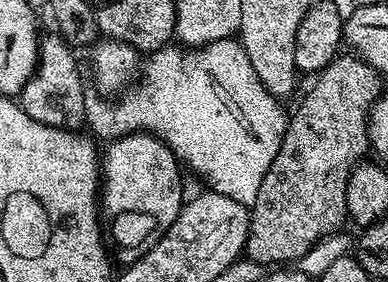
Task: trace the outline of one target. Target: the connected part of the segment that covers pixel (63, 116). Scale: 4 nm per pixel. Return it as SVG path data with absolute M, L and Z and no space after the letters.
M59 33L43 35L40 38L40 60L31 82L20 91L20 107L38 124L46 124L59 130L79 131L86 122L86 87L76 63L77 51L69 46Z

